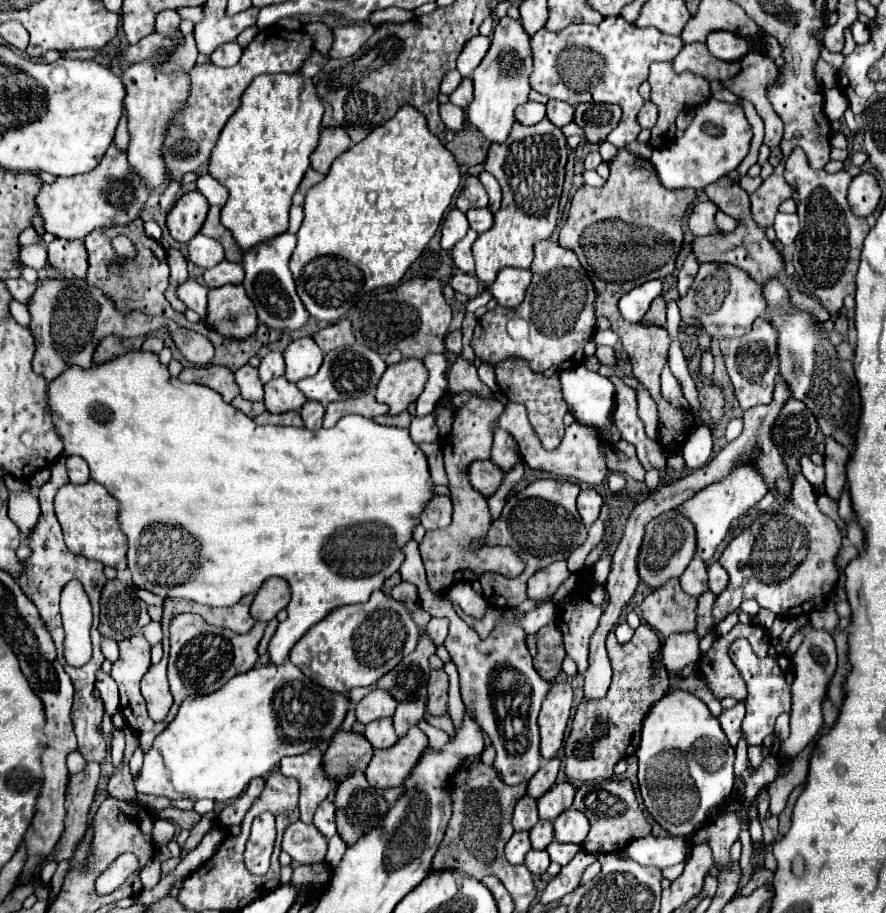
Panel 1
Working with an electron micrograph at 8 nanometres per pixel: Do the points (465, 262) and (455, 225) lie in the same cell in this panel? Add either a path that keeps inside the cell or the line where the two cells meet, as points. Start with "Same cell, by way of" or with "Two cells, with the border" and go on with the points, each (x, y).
Two cells, with the border (450, 252), (451, 249), (460, 240), (462, 240), (464, 236), (466, 236), (469, 229)

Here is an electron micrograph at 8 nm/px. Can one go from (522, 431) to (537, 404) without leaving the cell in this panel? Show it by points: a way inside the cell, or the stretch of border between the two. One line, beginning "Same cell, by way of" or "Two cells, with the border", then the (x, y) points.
Two cells, with the border (509, 401), (524, 404), (527, 408), (532, 428), (536, 431), (544, 448), (548, 450), (553, 450), (560, 445), (562, 438), (565, 436), (565, 428)

